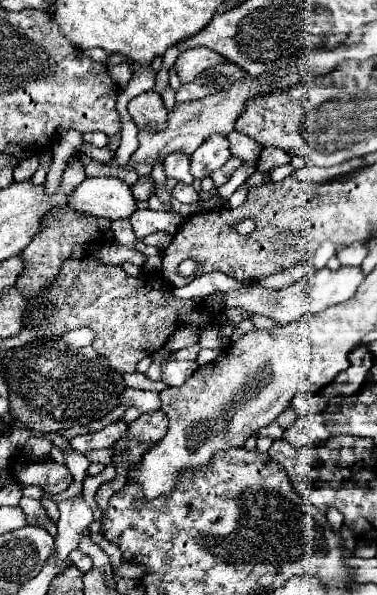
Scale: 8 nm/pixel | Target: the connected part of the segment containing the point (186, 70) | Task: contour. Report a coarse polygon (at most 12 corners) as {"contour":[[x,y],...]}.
{"contour":[[210,48],[186,50],[176,60],[182,82],[192,82],[202,70],[224,64]]}

